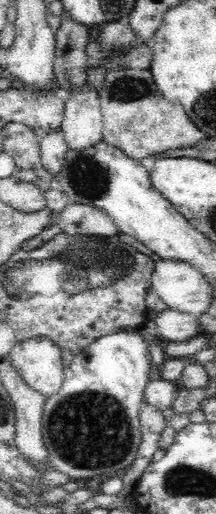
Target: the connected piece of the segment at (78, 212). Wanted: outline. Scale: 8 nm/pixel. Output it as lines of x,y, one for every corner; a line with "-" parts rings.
69,202
63,207
58,218
54,220
54,224
60,227
60,232
70,235
97,235
97,236
119,236
120,230
116,223
103,210
96,209
92,205
84,205

